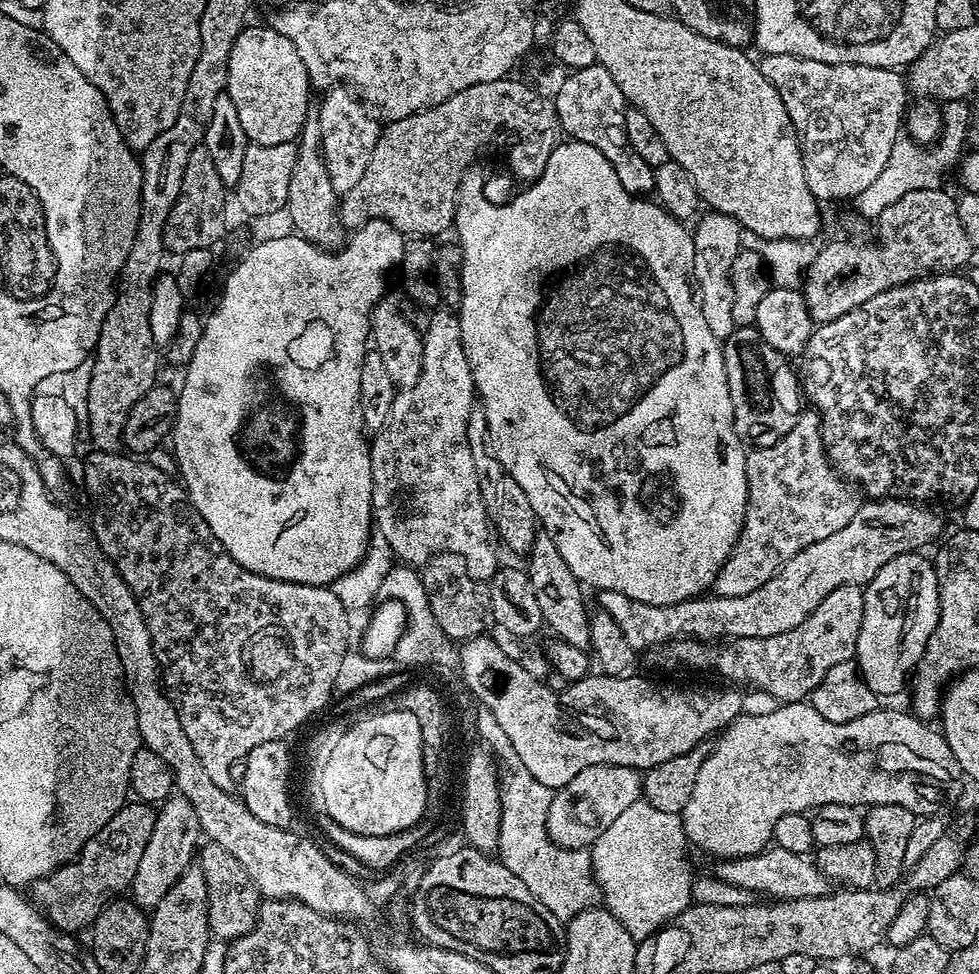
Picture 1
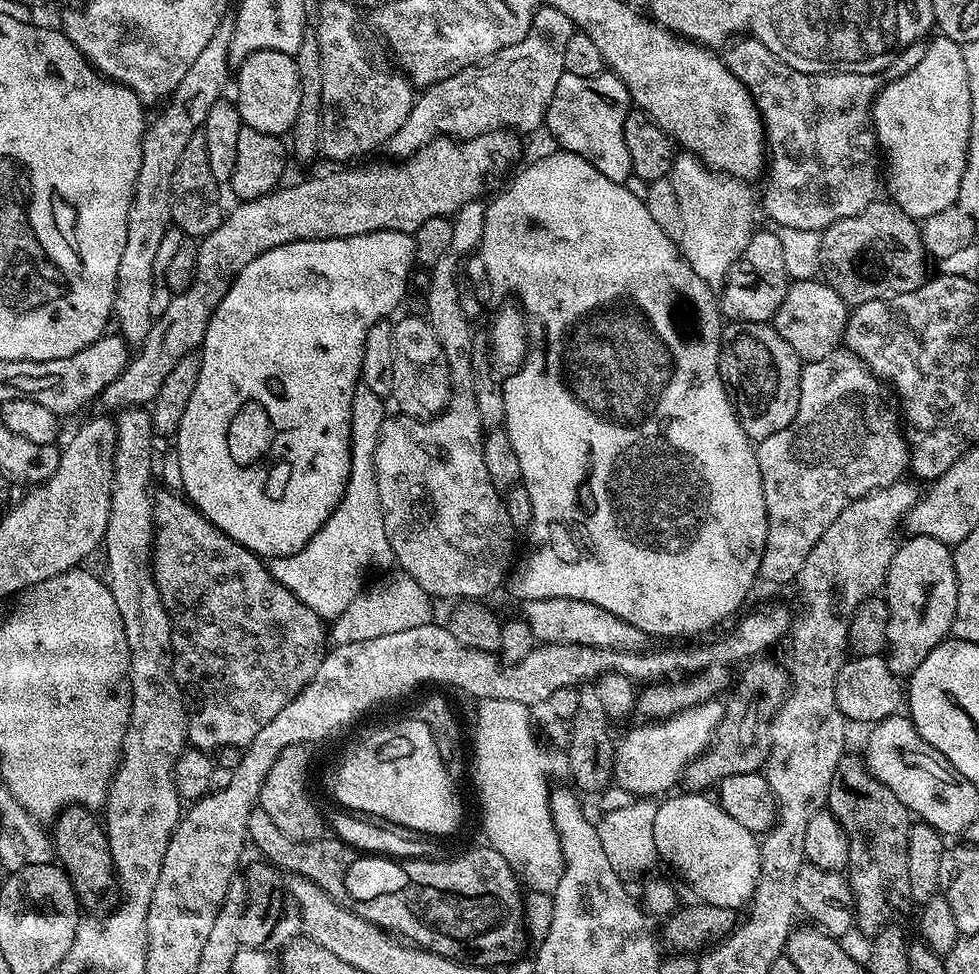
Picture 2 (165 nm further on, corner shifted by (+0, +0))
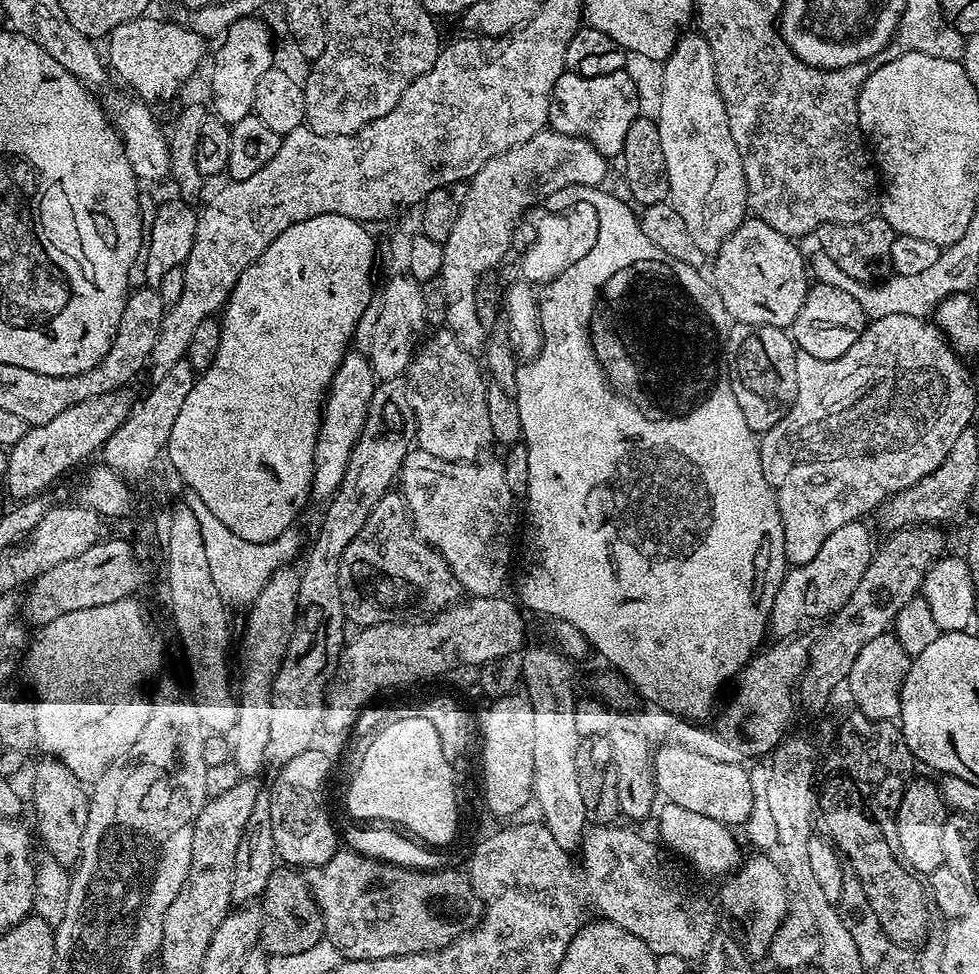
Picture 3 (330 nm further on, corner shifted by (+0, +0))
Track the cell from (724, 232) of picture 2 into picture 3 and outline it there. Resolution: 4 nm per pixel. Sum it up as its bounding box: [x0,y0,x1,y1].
[654,34,750,257]

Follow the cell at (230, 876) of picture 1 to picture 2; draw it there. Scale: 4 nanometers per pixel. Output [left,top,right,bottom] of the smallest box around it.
[238,862,301,950]

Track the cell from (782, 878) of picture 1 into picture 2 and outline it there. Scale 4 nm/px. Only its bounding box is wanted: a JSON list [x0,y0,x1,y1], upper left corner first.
[654,791,760,909]

